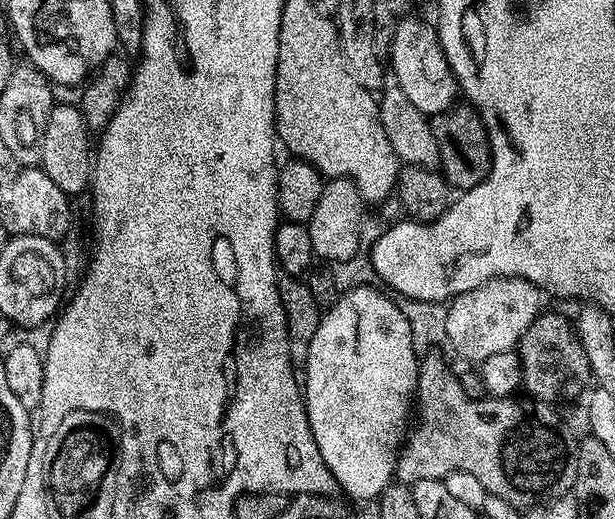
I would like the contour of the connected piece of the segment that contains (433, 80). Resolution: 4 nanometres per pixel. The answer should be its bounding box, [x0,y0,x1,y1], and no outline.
[388,17,457,116]

